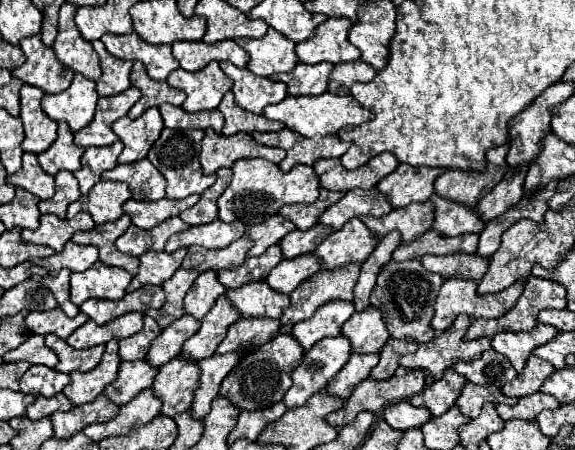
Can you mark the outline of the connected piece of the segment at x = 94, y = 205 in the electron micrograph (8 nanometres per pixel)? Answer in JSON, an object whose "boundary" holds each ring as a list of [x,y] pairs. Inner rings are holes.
{"boundary":[[[99,182],[87,196],[81,196],[77,202],[69,204],[67,218],[73,218],[77,212],[89,212],[95,224],[115,222],[123,214],[123,202],[131,198],[127,184],[121,182]]]}

